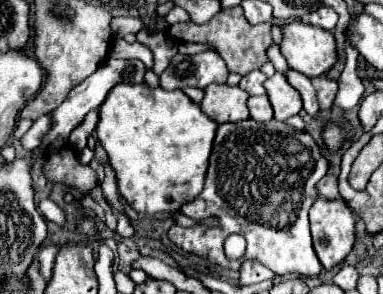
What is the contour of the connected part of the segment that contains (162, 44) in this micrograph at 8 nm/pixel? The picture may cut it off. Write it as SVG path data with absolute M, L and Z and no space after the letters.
M142 29L142 31L136 33L136 41L146 45L154 53L152 71L156 75L160 75L168 67L172 57L178 53L178 43L172 41L172 37L168 37L166 33L150 33L150 31Z

